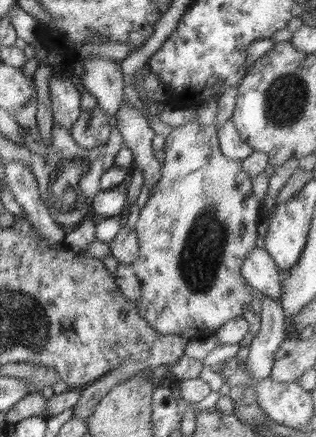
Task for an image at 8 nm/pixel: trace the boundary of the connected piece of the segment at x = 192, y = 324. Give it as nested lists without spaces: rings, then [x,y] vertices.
[[[196,116],[196,119],[189,121],[187,125],[175,127],[166,137],[164,144],[165,160],[160,169],[161,179],[153,187],[145,207],[140,209],[139,219],[135,225],[140,255],[131,265],[119,264],[114,275],[115,283],[119,286],[123,295],[136,305],[139,315],[147,321],[147,325],[162,335],[179,336],[187,340],[215,335],[215,332],[223,324],[231,319],[239,319],[238,317],[242,317],[245,308],[251,308],[250,302],[253,299],[249,291],[251,285],[248,285],[247,280],[242,276],[241,265],[247,255],[256,247],[257,221],[259,221],[259,206],[261,205],[259,199],[253,194],[252,178],[242,170],[242,161],[225,157],[221,153],[216,125],[201,126],[197,120]]]

